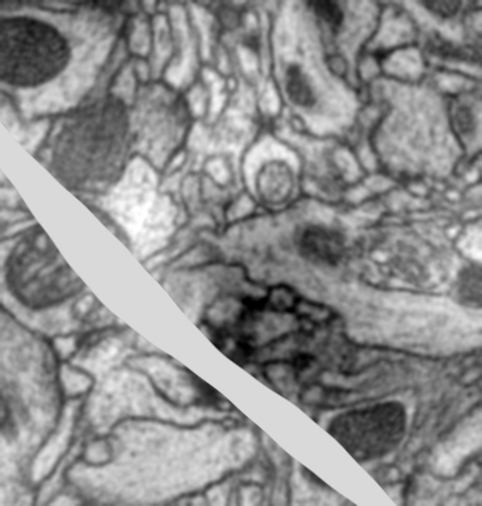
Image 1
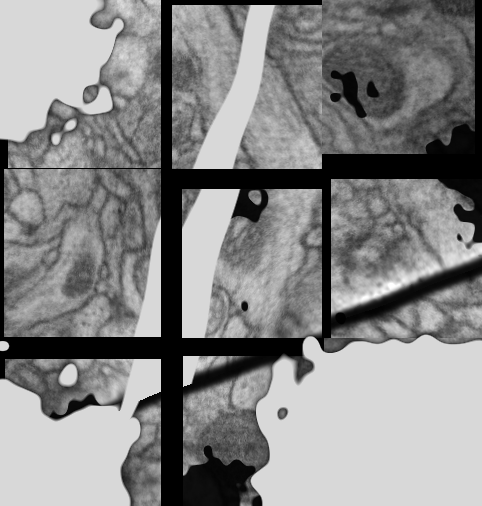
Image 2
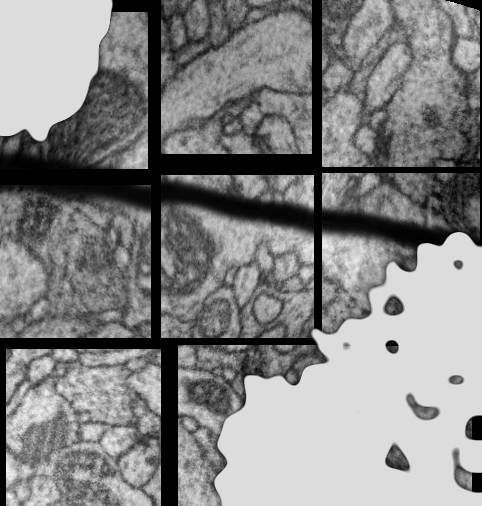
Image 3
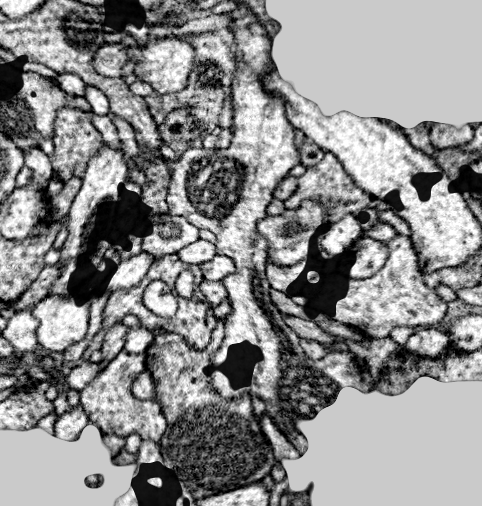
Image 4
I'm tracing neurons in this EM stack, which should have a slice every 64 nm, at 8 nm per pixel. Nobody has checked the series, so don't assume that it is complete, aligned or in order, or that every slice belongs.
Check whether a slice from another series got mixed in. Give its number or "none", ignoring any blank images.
none

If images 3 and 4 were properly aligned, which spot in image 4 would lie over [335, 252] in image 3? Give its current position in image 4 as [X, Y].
[236, 334]

